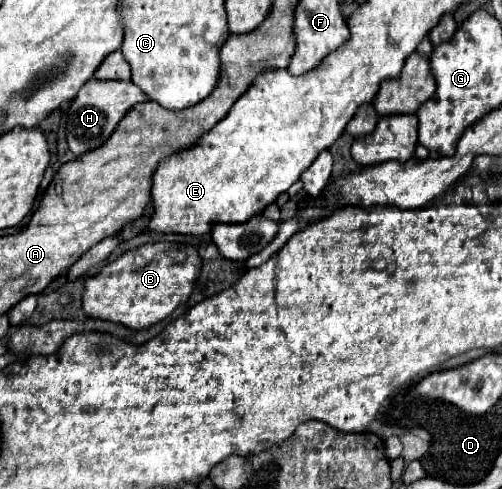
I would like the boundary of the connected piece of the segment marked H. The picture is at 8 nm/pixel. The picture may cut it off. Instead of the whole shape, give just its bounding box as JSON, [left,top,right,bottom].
[67,79,147,155]

